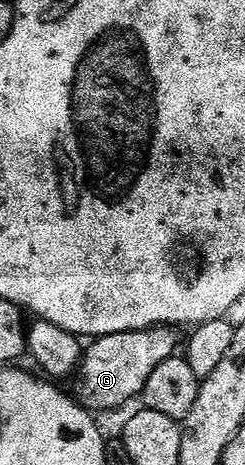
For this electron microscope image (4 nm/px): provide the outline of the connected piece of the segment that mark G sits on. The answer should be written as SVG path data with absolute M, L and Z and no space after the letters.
M150 326L144 330L134 330L133 332L117 332L109 336L101 336L94 339L84 349L83 361L80 362L77 371L77 383L79 382L79 394L77 398L82 405L92 412L99 410L115 410L118 406L123 406L126 402L131 402L142 395L145 384L149 376L153 376L153 371L165 360L176 357L181 350L180 331L174 326Z

